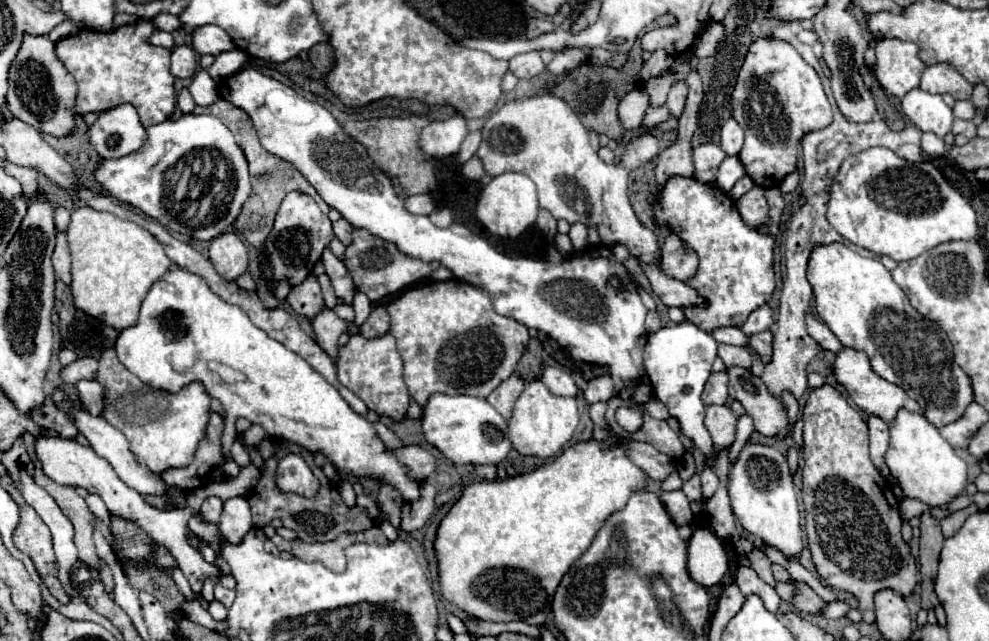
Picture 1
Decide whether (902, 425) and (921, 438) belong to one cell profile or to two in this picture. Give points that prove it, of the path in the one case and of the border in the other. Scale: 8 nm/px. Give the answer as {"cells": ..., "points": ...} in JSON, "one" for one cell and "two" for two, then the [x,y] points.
{"cells":"one","points":[[915,443]]}

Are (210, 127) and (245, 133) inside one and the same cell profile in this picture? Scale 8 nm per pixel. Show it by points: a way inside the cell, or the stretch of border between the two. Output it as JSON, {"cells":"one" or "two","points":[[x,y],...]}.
{"cells":"two","points":[[193,113],[213,115],[220,119],[220,121],[223,121],[224,125],[227,125],[228,129],[232,130],[236,143],[244,152],[247,161]]}

